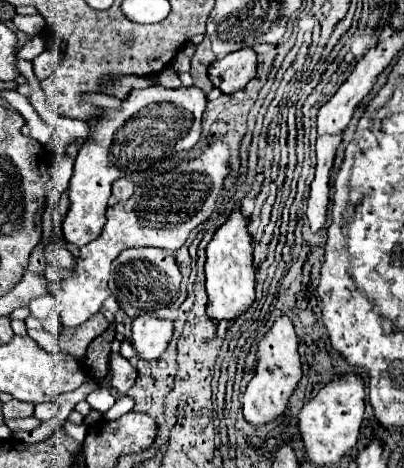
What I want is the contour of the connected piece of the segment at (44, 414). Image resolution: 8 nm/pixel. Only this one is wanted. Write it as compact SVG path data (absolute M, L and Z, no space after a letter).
M40 403L40 405L36 405L34 417L38 417L40 421L50 421L52 417L56 417L56 413L58 413L56 403Z

